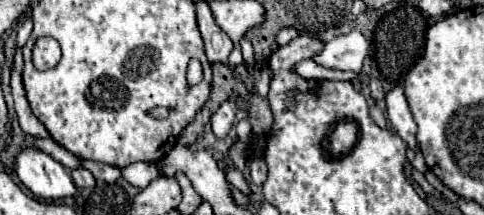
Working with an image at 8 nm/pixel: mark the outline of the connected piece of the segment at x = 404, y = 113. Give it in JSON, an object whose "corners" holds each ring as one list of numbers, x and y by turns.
{"corners":[[401,85,393,87,393,91,387,95,387,119,395,129,395,133,407,143,407,147,417,151,417,141,415,141,417,125,413,121,413,115,405,101,405,93]]}

